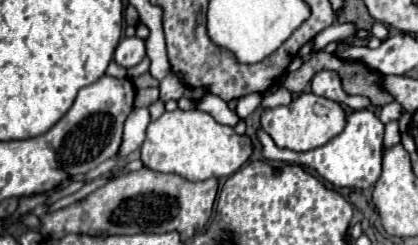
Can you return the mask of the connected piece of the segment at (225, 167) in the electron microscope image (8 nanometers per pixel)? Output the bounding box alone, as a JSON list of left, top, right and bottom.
[141,110,251,182]

